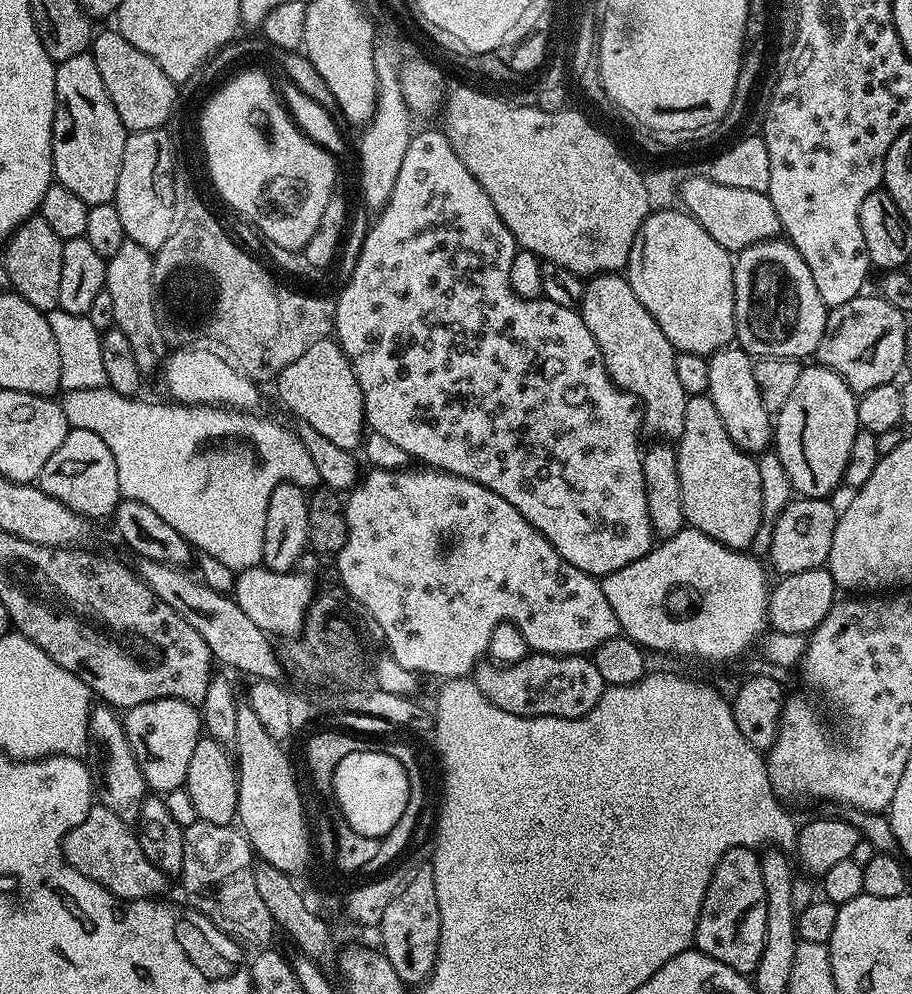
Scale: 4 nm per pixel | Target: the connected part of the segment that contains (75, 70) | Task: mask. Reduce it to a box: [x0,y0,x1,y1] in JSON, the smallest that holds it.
[52,51,129,206]

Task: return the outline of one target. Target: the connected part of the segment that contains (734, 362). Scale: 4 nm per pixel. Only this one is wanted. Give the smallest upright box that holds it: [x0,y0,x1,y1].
[706,346,774,454]

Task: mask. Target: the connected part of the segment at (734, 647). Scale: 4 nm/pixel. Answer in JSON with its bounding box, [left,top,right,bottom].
[602,526,769,664]

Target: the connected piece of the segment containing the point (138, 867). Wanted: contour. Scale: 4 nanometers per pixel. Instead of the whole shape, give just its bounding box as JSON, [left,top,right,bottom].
[62,802,153,902]

